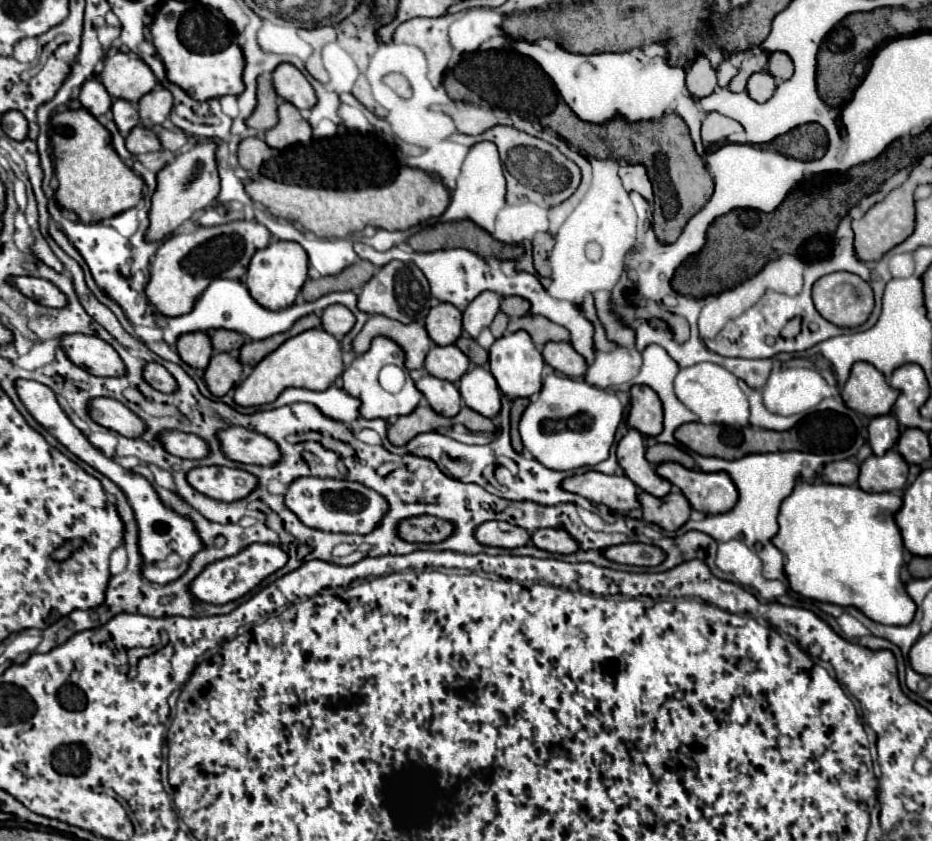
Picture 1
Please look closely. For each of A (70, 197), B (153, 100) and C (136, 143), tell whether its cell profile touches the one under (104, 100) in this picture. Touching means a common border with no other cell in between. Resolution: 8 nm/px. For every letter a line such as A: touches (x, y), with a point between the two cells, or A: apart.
A: touches (88, 112)
B: apart
C: apart

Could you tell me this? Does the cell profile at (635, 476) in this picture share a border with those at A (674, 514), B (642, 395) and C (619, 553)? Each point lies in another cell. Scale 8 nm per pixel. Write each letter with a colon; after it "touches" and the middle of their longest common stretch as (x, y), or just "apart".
A: touches (656, 496)
B: touches (639, 432)
C: apart

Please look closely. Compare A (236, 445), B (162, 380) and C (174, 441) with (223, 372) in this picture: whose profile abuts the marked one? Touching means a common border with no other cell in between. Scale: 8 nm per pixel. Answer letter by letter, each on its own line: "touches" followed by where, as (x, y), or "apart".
A: apart
B: apart
C: apart

